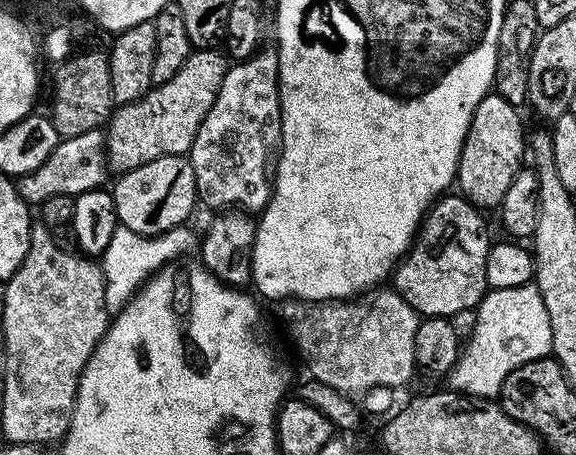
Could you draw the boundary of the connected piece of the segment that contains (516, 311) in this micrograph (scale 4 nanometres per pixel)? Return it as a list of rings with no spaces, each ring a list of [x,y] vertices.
[[[534,282],[521,287],[488,289],[478,309],[474,310],[475,326],[471,338],[466,338],[457,363],[449,374],[450,388],[471,397],[498,398],[501,383],[517,367],[533,359],[552,354],[552,324],[545,310],[544,299]]]

